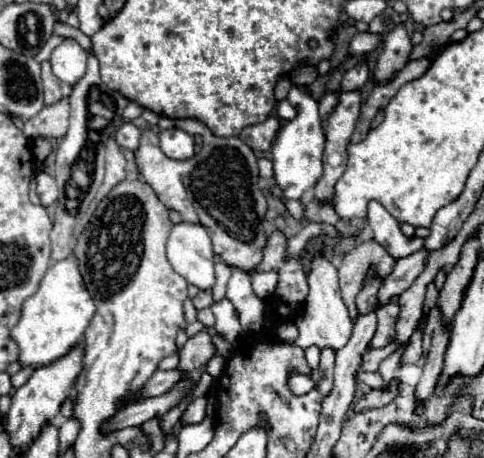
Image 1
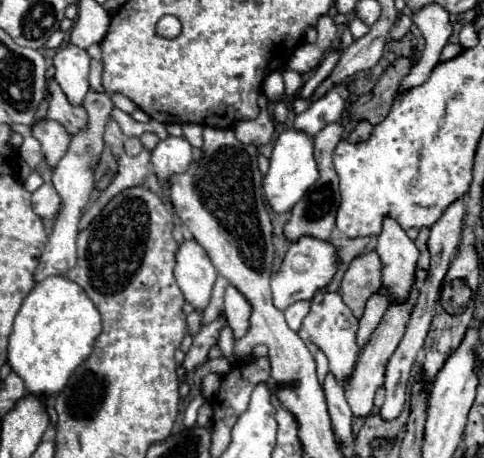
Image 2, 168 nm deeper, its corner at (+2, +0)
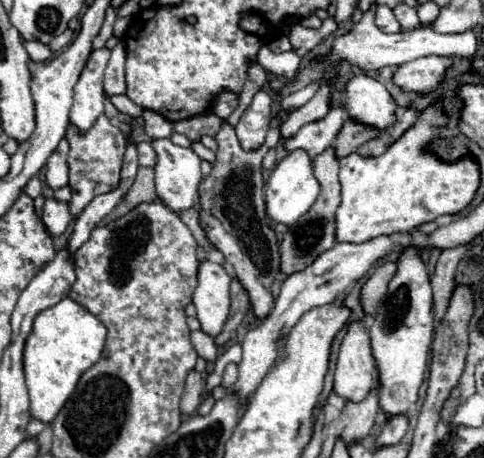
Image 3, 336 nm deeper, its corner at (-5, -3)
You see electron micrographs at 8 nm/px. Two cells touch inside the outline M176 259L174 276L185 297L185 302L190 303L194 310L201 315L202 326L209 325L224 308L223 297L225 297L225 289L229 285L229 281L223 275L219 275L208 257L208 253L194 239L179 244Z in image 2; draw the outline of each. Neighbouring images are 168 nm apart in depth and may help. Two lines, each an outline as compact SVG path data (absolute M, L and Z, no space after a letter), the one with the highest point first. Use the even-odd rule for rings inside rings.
M194 239L179 244L174 276L185 302L198 314L204 314L211 302L211 294L218 270L208 257L205 249Z
M218 274L211 294L211 302L207 310L204 310L204 314L201 314L200 323L202 326L212 323L212 320L216 319L217 315L222 312L224 308L223 297L225 297L227 285L229 285L229 281L223 275Z

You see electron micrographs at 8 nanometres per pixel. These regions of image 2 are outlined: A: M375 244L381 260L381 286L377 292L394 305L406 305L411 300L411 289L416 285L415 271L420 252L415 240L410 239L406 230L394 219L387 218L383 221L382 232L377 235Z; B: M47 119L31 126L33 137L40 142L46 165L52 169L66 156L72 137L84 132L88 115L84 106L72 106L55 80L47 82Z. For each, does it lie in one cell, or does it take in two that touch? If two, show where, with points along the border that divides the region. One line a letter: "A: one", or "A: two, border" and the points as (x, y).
A: one
B: two, border (47, 118), (55, 120), (71, 137)

